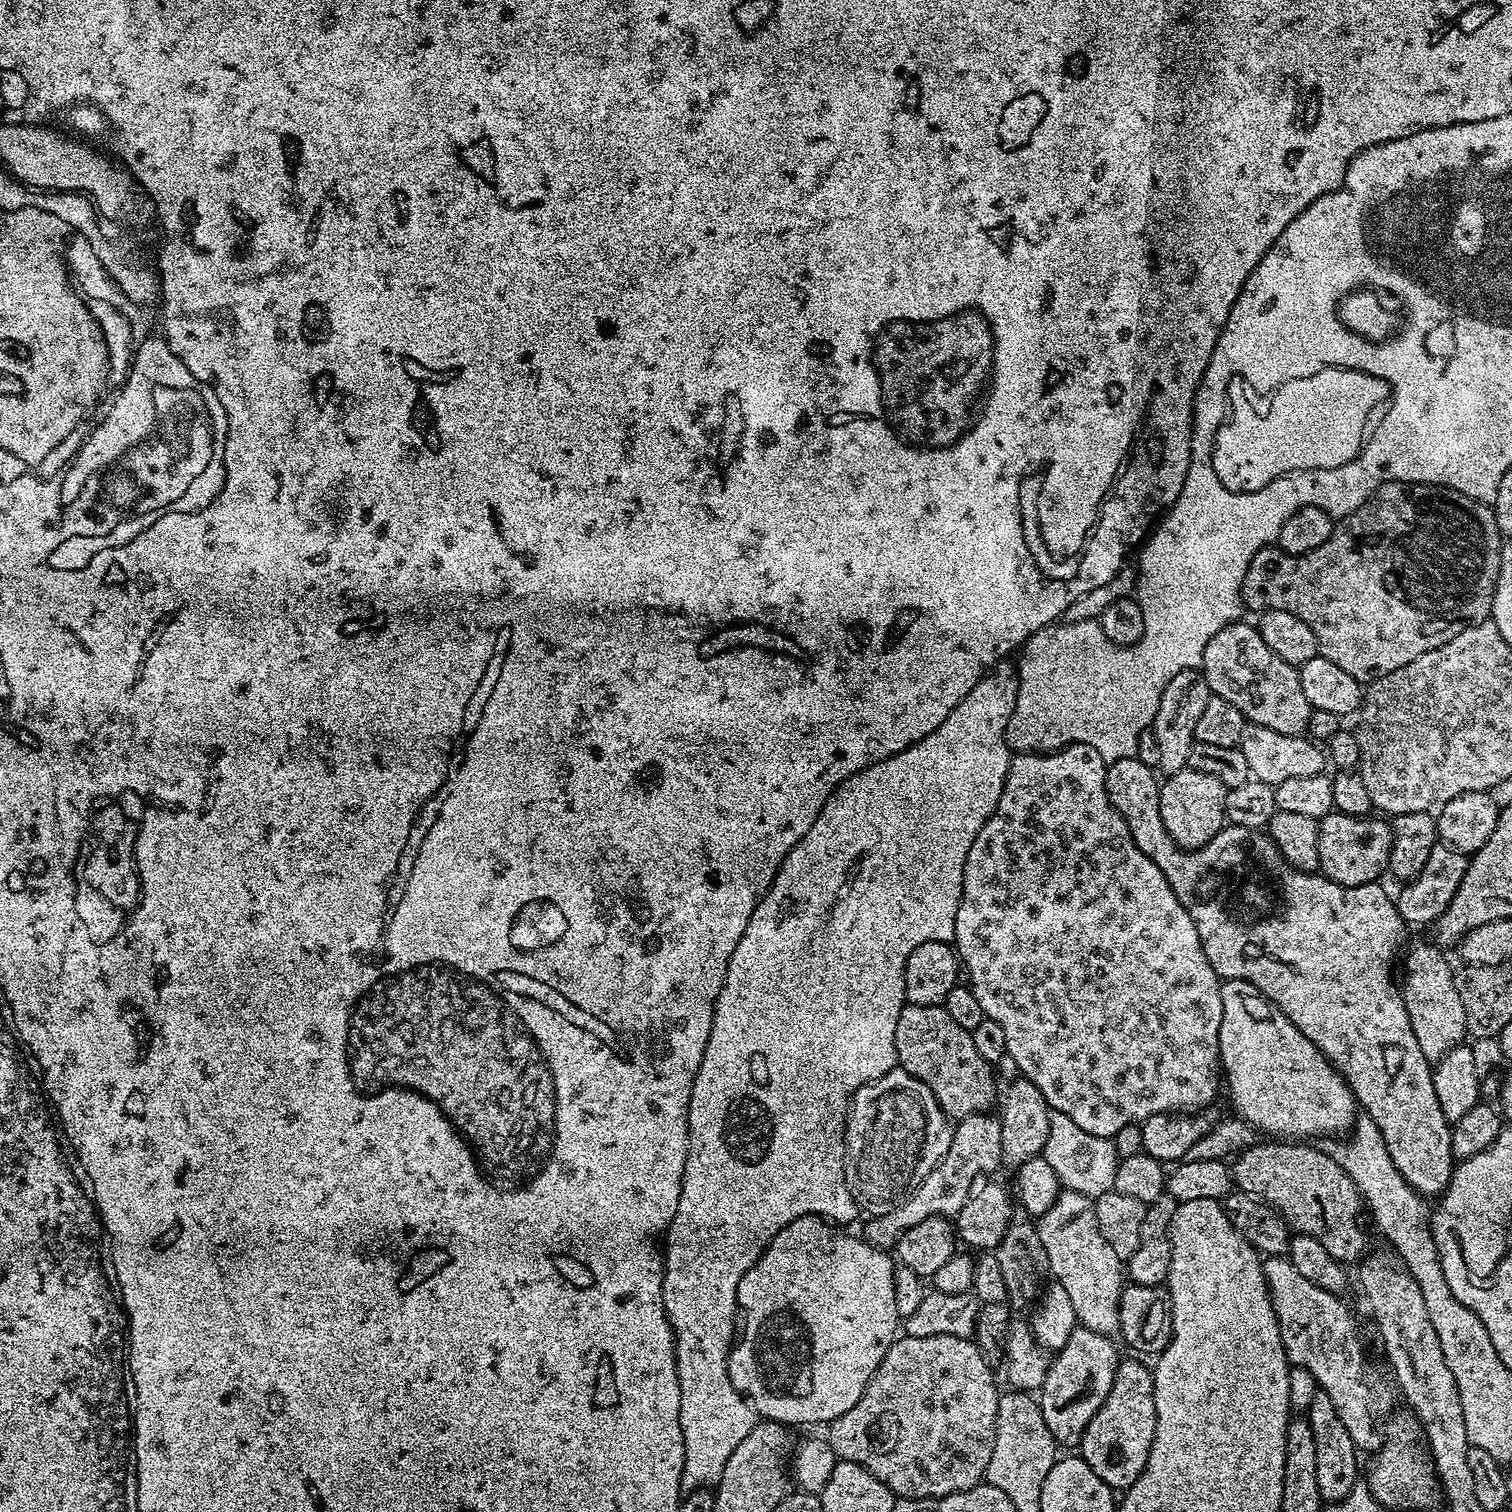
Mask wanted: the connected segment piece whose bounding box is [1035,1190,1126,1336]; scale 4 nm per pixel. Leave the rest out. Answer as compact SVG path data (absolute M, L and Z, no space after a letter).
M1061 1191L1060 1196L1035 1221L1038 1238L1046 1246L1049 1273L1060 1281L1083 1327L1112 1336L1120 1330L1120 1295L1126 1283L1126 1264L1114 1254L1098 1230L1093 1197Z

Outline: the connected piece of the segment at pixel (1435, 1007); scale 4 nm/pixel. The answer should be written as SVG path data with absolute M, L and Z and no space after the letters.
M1416 944L1407 949L1408 957L1405 960L1403 957L1402 968L1404 964L1408 977L1405 980L1403 977L1402 991L1406 1014L1410 1014L1410 1030L1414 1030L1418 1046L1422 1046L1422 1054L1426 1054L1428 1061L1435 1062L1465 1039L1466 1010L1462 1010L1462 998L1458 998L1454 968L1439 952L1441 949L1432 944Z

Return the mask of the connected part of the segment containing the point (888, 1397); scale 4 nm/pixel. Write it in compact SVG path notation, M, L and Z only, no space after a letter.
M907 1334L901 1335L893 1340L892 1345L886 1350L886 1358L882 1358L878 1370L870 1378L870 1382L864 1391L864 1396L858 1398L858 1402L854 1402L854 1406L850 1406L850 1410L846 1410L846 1414L842 1414L837 1420L827 1425L827 1442L833 1448L837 1460L854 1462L858 1466L870 1470L870 1474L874 1474L874 1478L878 1478L878 1482L886 1485L897 1498L930 1500L938 1496L949 1496L955 1492L970 1490L985 1479L990 1466L990 1454L994 1454L994 1434L996 1433L998 1398L1000 1397L1001 1389L999 1387L996 1388L996 1380L992 1377L991 1367L993 1368L993 1365L988 1357L980 1351L975 1339L967 1336L934 1334L926 1338L914 1338Z

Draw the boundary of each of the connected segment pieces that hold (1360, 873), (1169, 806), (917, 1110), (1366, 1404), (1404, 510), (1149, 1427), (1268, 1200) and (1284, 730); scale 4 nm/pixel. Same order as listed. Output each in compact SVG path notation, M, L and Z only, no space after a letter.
M1331 811L1318 821L1319 871L1328 879L1347 888L1374 884L1380 875L1388 872L1392 849L1392 825L1387 819L1372 820L1363 816L1347 816L1344 812Z
M1187 767L1178 770L1160 784L1160 813L1166 830L1174 838L1178 848L1195 850L1206 846L1214 834L1225 827L1226 794L1228 789L1210 774Z
M899 1066L853 1092L844 1121L844 1177L846 1190L850 1190L857 1209L869 1208L869 1213L879 1214L889 1212L908 1199L922 1178L934 1170L942 1154L946 1154L952 1141L952 1130L953 1125L938 1106L930 1086L918 1082L918 1078Z
M1269 1256L1263 1261L1263 1266L1268 1294L1276 1311L1282 1334L1282 1346L1288 1355L1289 1365L1310 1370L1310 1374L1314 1374L1319 1391L1330 1394L1330 1402L1334 1402L1334 1410L1338 1410L1350 1438L1354 1438L1354 1446L1361 1453L1375 1453L1384 1442L1385 1433L1382 1431L1382 1425L1393 1411L1392 1396L1388 1393L1387 1382L1379 1380L1372 1373L1371 1366L1364 1364L1364 1340L1356 1329L1356 1320L1352 1317L1351 1310L1340 1301L1343 1299L1337 1293L1322 1290L1314 1286L1314 1282L1308 1281L1303 1274L1298 1274L1297 1268L1287 1256Z
M1391 480L1376 489L1369 500L1358 510L1343 517L1333 527L1330 538L1326 542L1322 542L1322 546L1318 546L1318 550L1310 550L1310 554L1301 556L1292 556L1278 546L1258 550L1258 554L1254 554L1254 558L1246 570L1246 578L1242 578L1240 598L1243 607L1247 611L1249 608L1253 614L1270 610L1286 610L1290 614L1302 618L1302 622L1306 622L1306 626L1310 626L1310 630L1314 630L1314 634L1318 638L1319 655L1330 658L1330 662L1342 666L1342 670L1346 670L1346 674L1354 674L1356 680L1371 682L1414 662L1414 658L1450 642L1450 638L1454 638L1454 634L1462 634L1462 630L1475 624L1481 624L1482 621L1491 617L1494 590L1500 573L1501 551L1500 527L1496 521L1495 511L1489 505L1478 502L1453 488L1442 488L1439 484L1407 484L1401 480Z
M1140 1358L1121 1359L1116 1366L1114 1386L1106 1394L1106 1402L1090 1418L1084 1436L1078 1445L1079 1455L1113 1490L1129 1488L1144 1472L1146 1458L1150 1458L1150 1446L1154 1442L1156 1411L1154 1410L1154 1378L1152 1368L1144 1365Z
M1256 1142L1245 1147L1235 1157L1237 1160L1231 1161L1230 1171L1235 1187L1258 1200L1263 1200L1266 1204L1271 1204L1299 1235L1318 1238L1318 1242L1326 1246L1326 1254L1330 1254L1335 1260L1349 1262L1348 1260L1357 1259L1356 1261L1359 1261L1369 1251L1368 1236L1360 1225L1360 1208L1362 1212L1360 1191L1350 1178L1350 1174L1346 1174L1346 1170L1342 1170L1342 1166L1334 1162L1334 1158L1326 1155L1323 1147L1311 1148L1308 1145L1311 1143L1308 1142L1264 1143L1268 1144Z
M1244 623L1227 624L1206 642L1202 671L1209 693L1226 698L1230 706L1238 706L1247 723L1270 726L1270 730L1278 730L1278 734L1305 735L1314 709L1306 702L1306 694L1302 694L1299 671L1282 662L1282 658L1262 642L1259 627L1252 625L1251 628Z

